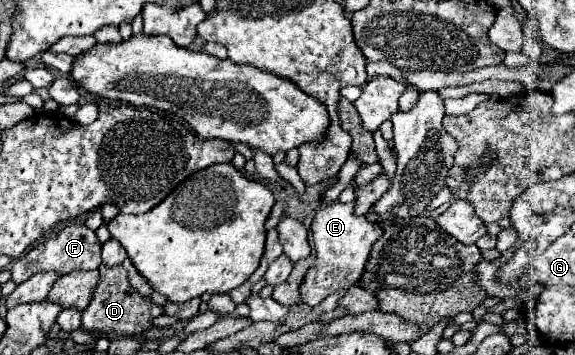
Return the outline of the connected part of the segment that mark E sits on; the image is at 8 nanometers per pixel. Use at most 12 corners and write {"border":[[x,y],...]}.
{"border":[[354,203],[316,211],[316,261],[300,287],[316,307],[356,285],[382,227]]}

